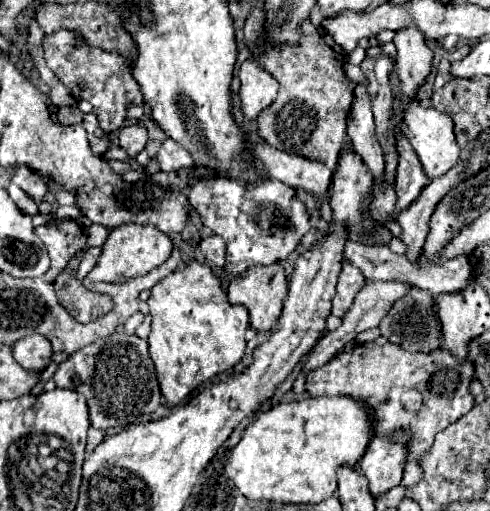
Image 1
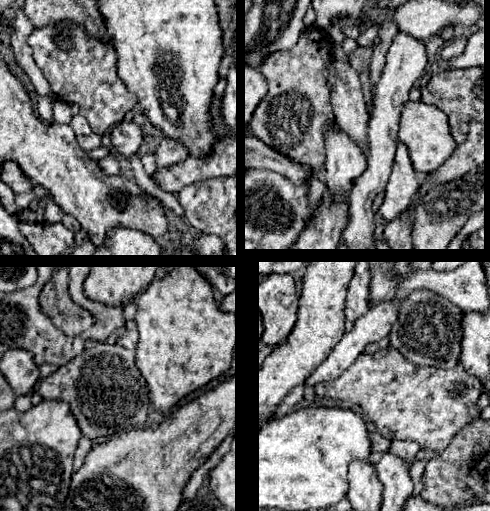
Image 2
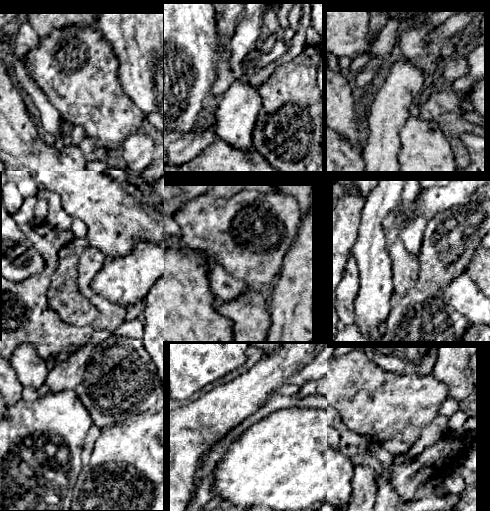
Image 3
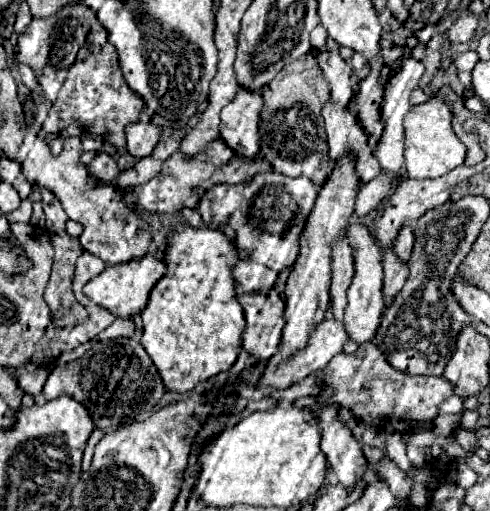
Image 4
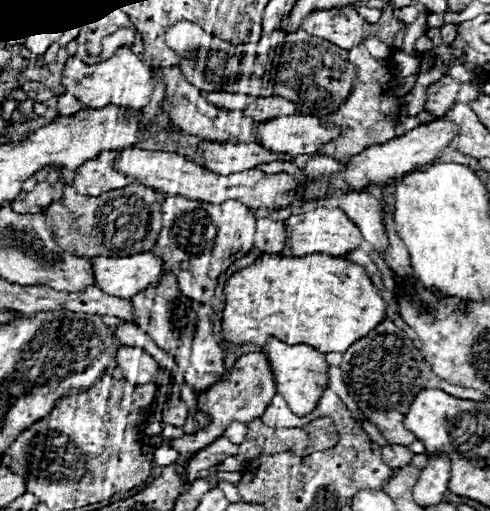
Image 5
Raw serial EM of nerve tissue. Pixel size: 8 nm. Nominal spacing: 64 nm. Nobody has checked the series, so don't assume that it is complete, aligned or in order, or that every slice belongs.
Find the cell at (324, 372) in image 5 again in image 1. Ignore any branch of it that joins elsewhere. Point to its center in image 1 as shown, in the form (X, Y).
(132, 251)

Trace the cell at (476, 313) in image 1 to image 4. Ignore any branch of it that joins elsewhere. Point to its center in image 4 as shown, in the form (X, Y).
(468, 370)

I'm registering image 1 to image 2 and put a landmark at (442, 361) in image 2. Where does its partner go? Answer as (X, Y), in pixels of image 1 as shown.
(429, 355)

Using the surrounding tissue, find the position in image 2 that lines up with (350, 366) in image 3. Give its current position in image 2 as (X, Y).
(378, 366)

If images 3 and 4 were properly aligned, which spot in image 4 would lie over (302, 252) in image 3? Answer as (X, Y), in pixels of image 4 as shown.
(318, 237)

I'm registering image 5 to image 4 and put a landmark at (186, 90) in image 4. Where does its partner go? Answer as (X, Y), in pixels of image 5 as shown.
(87, 332)

